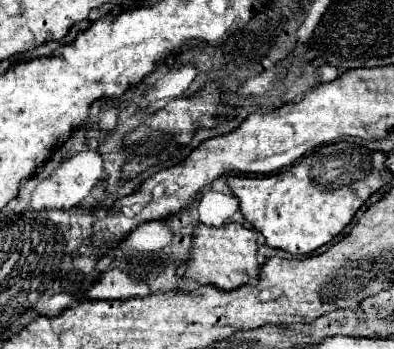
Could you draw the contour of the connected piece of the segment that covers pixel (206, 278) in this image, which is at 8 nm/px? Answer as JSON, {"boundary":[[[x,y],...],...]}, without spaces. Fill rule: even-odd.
{"boundary":[[[199,224],[193,234],[193,246],[187,256],[187,270],[183,272],[183,280],[187,292],[193,292],[197,286],[215,284],[221,290],[233,290],[243,284],[255,284],[259,274],[259,260],[257,260],[257,236],[255,230],[249,230],[241,224],[223,224],[219,228]]]}

